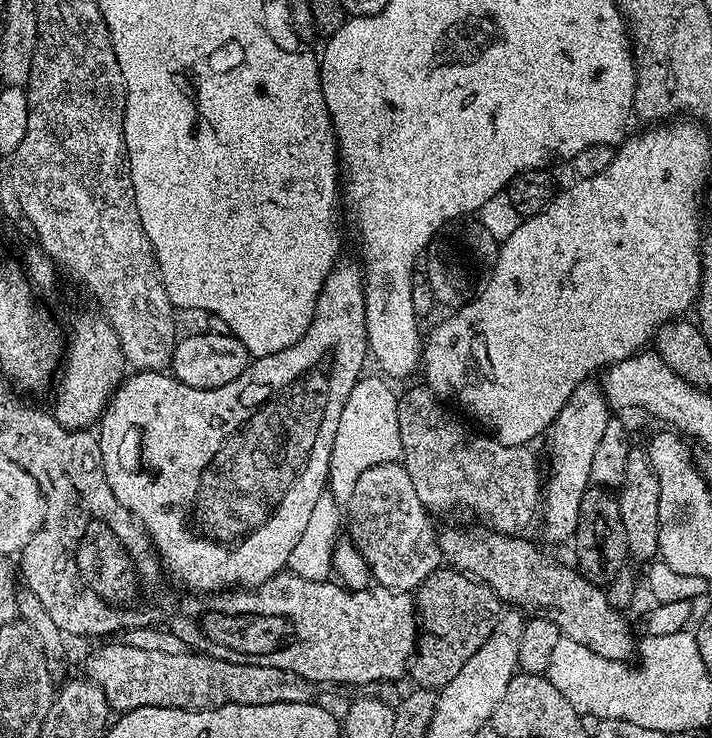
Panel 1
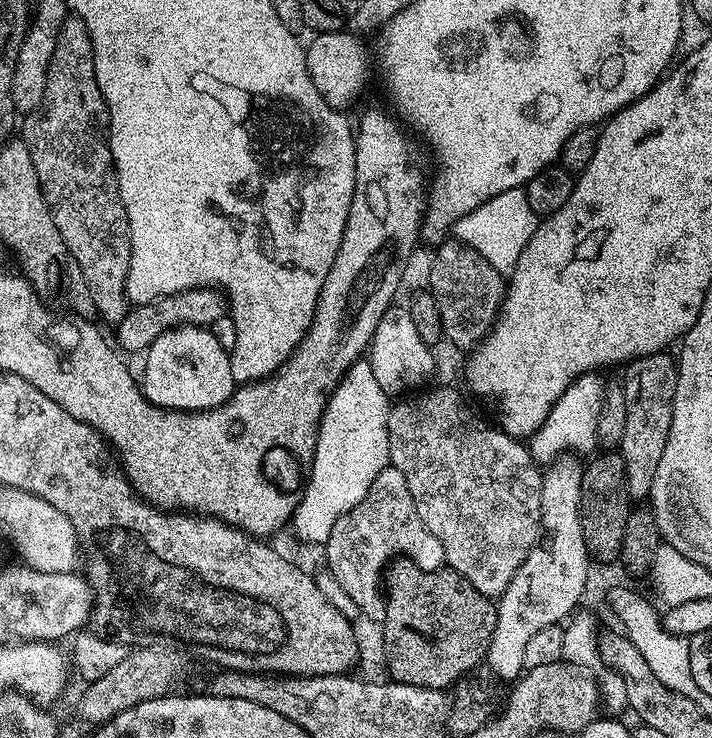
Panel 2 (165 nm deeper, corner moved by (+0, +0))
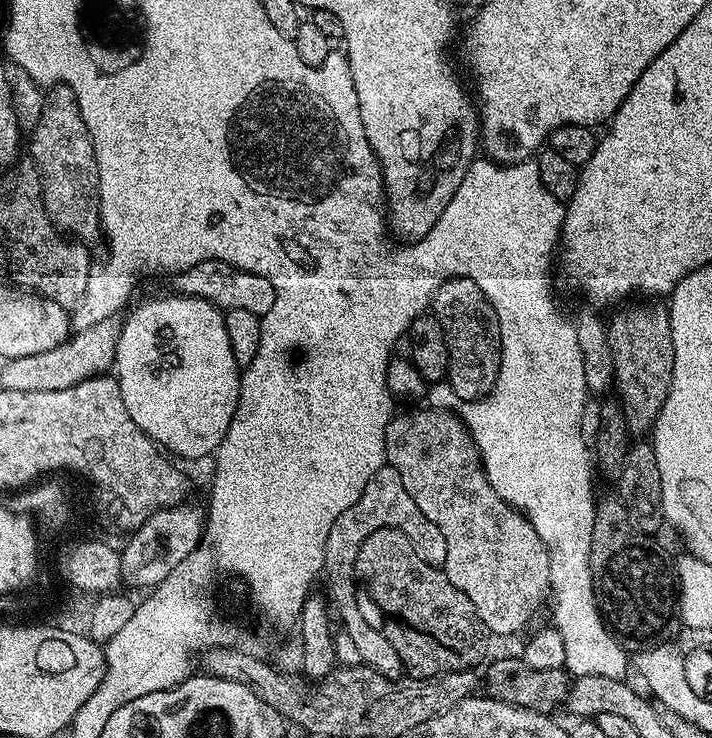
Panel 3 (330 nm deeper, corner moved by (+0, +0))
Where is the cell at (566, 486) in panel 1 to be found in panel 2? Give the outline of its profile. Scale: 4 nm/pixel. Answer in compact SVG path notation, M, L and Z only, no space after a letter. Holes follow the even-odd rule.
M561 455L561 460L542 476L542 539L530 550L522 566L518 566L514 578L510 578L510 586L506 586L496 604L496 625L490 638L486 663L504 682L515 681L525 671L526 642L530 642L530 637L545 626L567 621L577 611L576 603L584 600L590 557L582 538L580 521L582 464L566 455Z

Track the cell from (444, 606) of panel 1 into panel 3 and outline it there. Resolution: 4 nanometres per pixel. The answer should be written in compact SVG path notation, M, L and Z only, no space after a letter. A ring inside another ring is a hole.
M374 530L356 555L357 577L372 576L368 592L392 619L386 638L398 650L403 671L412 678L441 676L443 672L475 669L488 648L489 633L470 598L446 578L443 567L428 564L402 530Z

